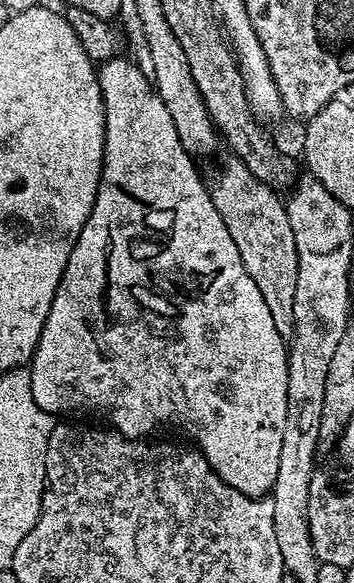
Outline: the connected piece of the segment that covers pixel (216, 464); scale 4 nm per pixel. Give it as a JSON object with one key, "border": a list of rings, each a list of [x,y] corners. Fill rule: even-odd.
{"border":[[[110,57],[104,60],[97,72],[99,85],[103,93],[103,101],[105,102],[105,156],[101,166],[99,193],[95,197],[95,205],[91,209],[87,221],[75,241],[75,249],[71,249],[71,257],[67,261],[67,269],[63,269],[63,277],[59,281],[59,289],[51,301],[51,313],[43,325],[43,333],[39,337],[35,353],[28,364],[27,370],[31,377],[31,393],[35,397],[35,405],[39,405],[39,409],[43,409],[49,415],[54,417],[94,415],[97,418],[94,420],[104,421],[112,430],[124,435],[126,439],[141,441],[146,437],[152,436],[149,434],[156,427],[174,427],[175,430],[182,431],[190,439],[186,440],[190,444],[195,445],[196,450],[200,451],[204,455],[205,460],[209,462],[213,472],[227,485],[231,485],[231,489],[239,489],[239,493],[250,495],[253,499],[259,499],[268,496],[272,492],[275,485],[275,477],[279,477],[279,455],[283,453],[283,429],[287,425],[287,377],[289,376],[287,341],[281,336],[279,329],[275,329],[275,320],[272,319],[271,313],[267,310],[267,301],[263,301],[263,293],[259,293],[259,285],[255,285],[255,281],[251,281],[251,273],[247,273],[247,269],[243,265],[243,257],[239,257],[239,249],[235,249],[235,241],[231,241],[231,233],[227,233],[227,225],[223,225],[223,217],[219,217],[219,209],[215,209],[215,205],[211,201],[206,180],[201,180],[201,175],[197,172],[196,165],[193,164],[196,163],[194,156],[190,155],[184,149],[181,141],[179,141],[179,134],[176,132],[171,113],[167,111],[167,107],[157,92],[157,88],[151,82],[150,76],[146,72],[144,75],[131,60],[117,58]]]}

